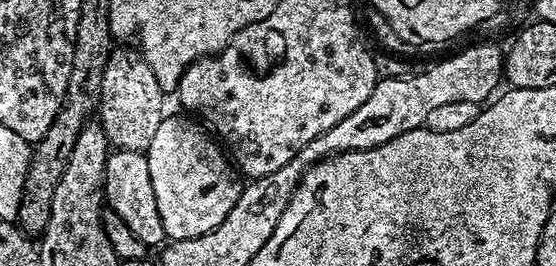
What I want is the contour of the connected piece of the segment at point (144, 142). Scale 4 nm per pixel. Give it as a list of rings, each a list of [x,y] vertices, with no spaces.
[[[117,46],[109,56],[101,79],[99,123],[114,149],[148,153],[159,131],[159,122],[163,122],[167,115],[167,93],[159,86],[159,78],[155,78],[144,55],[136,47],[133,48]]]

